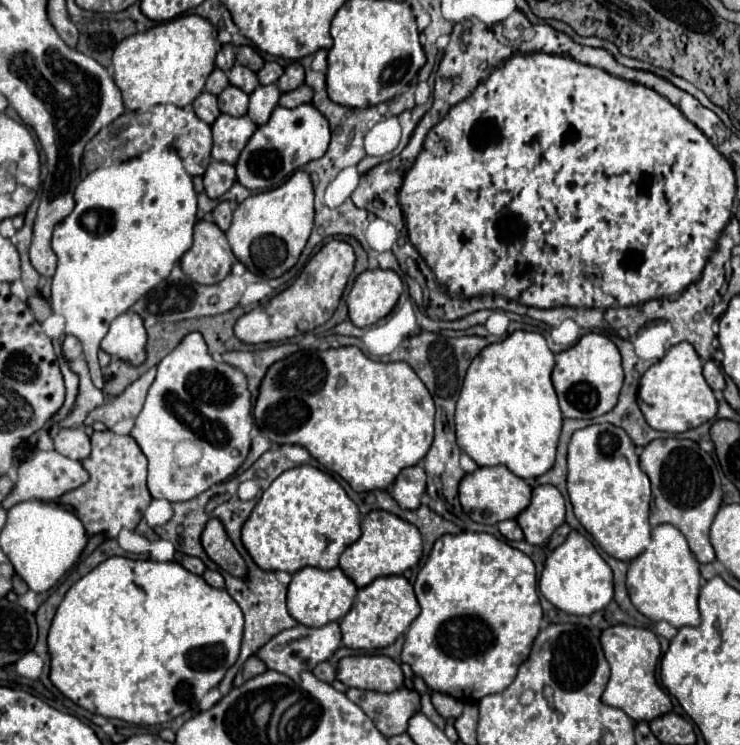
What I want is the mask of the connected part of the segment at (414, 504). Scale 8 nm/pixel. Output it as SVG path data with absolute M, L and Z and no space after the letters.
M421 464L401 470L391 488L391 496L395 498L395 502L407 510L419 508L423 492L425 492L425 470Z

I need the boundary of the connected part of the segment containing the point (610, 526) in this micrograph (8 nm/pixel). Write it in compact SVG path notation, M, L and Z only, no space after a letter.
M607 422L577 430L569 442L567 464L567 492L575 516L599 548L623 562L631 562L645 552L651 542L651 484L639 466L635 444L627 432Z

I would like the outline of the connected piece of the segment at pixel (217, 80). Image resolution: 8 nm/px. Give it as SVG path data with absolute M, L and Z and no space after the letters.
M215 68L213 72L211 72L211 76L207 78L207 84L205 84L205 90L207 92L211 92L211 94L221 94L225 88L229 86L229 80L227 80L227 74L225 72L221 72L219 68Z

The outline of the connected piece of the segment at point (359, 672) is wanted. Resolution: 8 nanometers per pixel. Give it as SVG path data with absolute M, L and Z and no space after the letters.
M345 656L337 664L337 678L349 688L377 692L393 692L403 686L403 672L389 656Z

